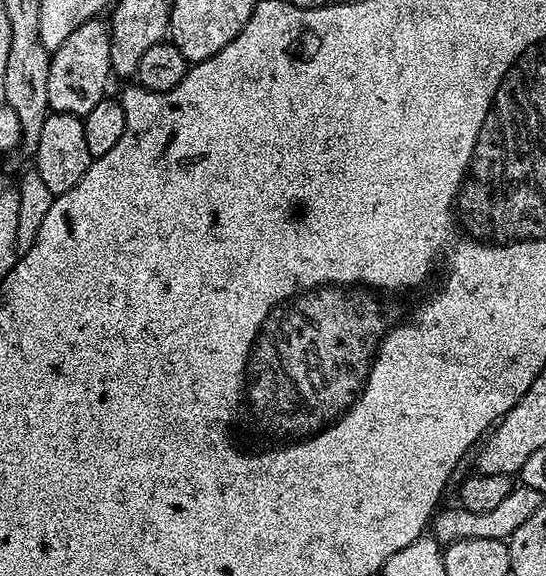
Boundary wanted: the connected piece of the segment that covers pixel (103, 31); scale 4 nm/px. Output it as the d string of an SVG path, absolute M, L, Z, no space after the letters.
M94 19L81 24L50 54L49 110L85 118L97 103L108 96L107 80L112 80L111 30L108 22Z

